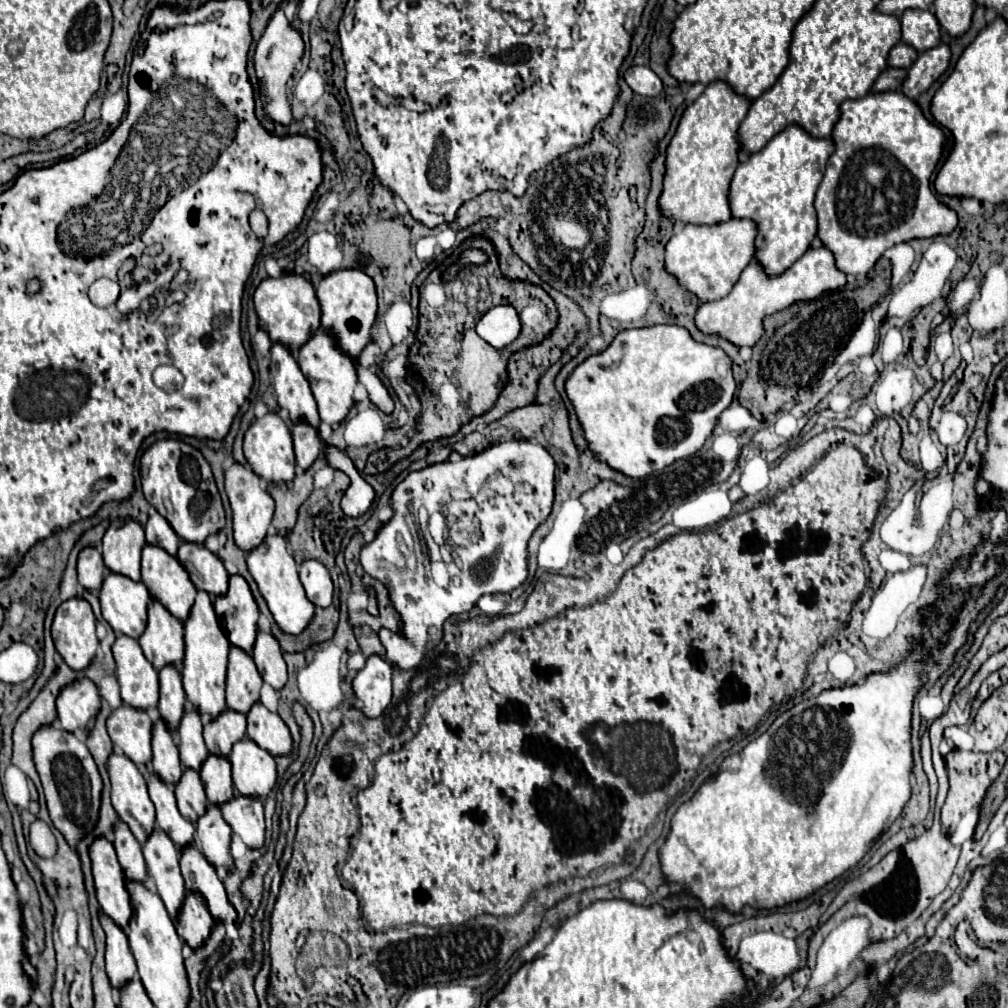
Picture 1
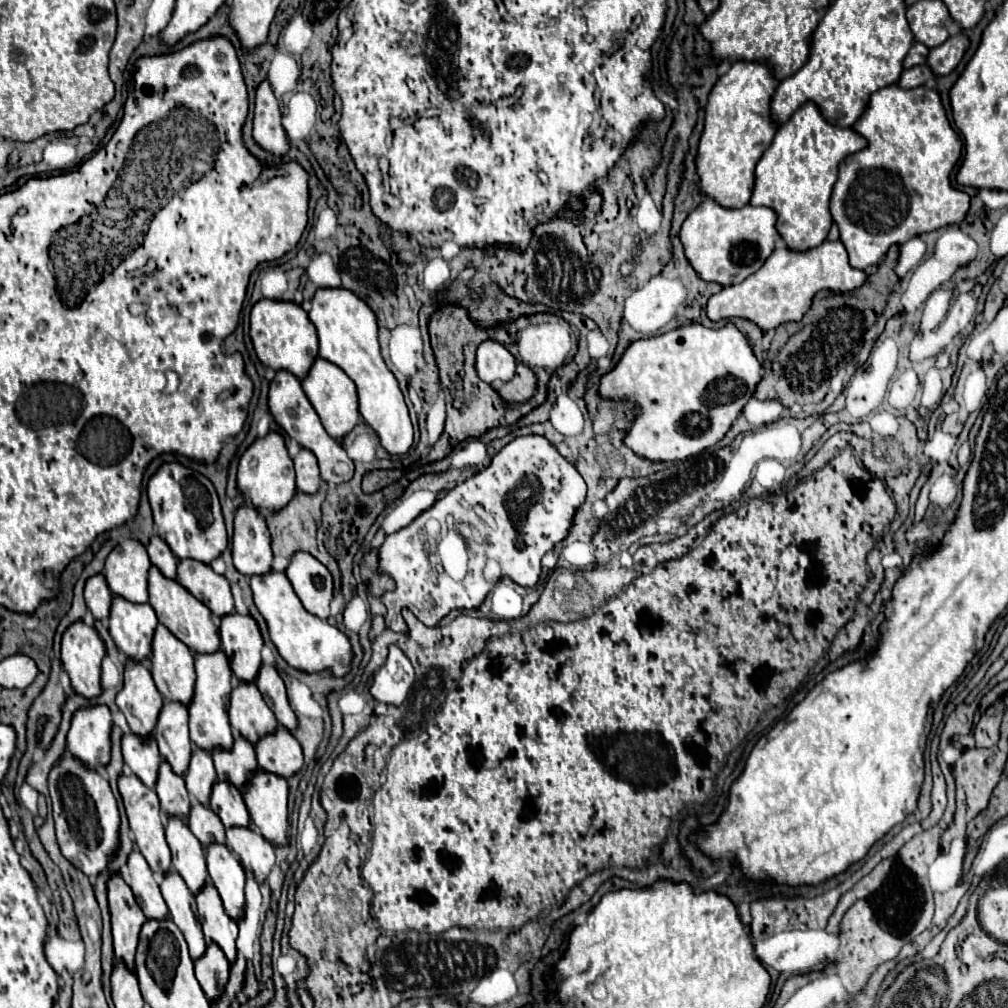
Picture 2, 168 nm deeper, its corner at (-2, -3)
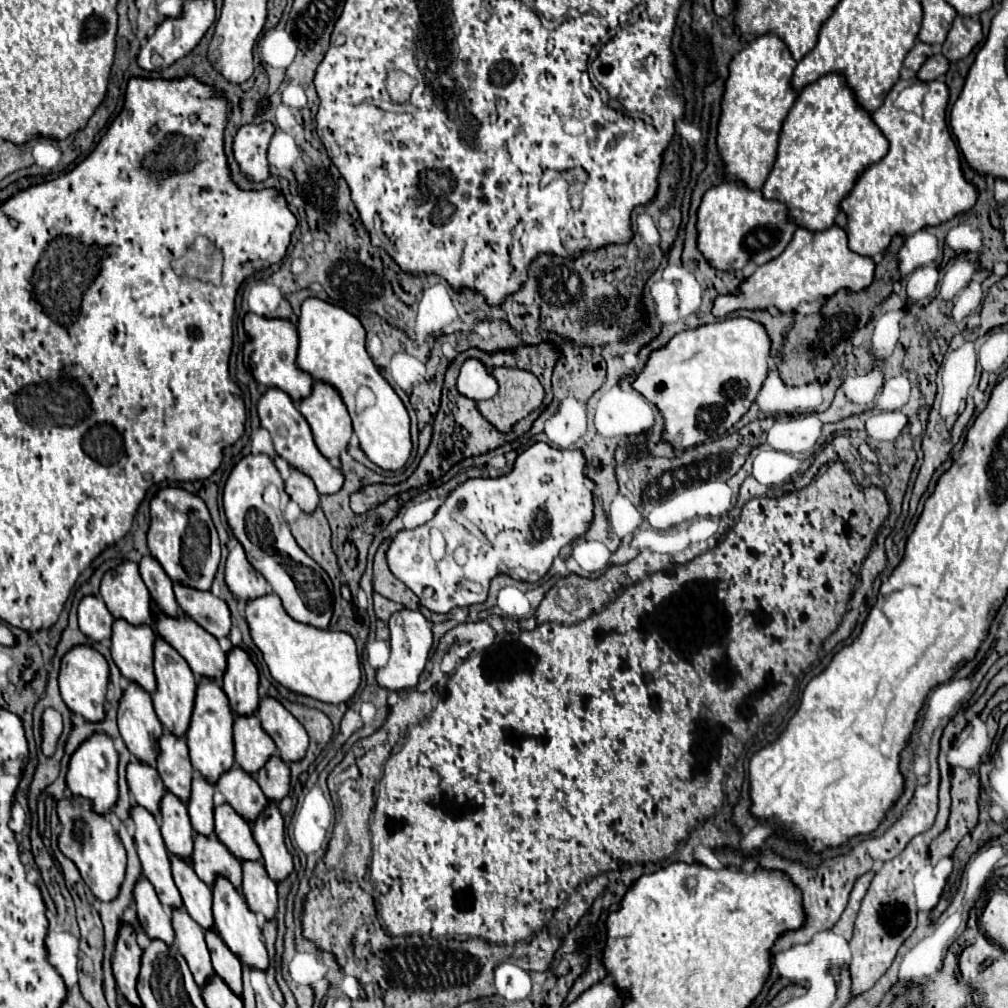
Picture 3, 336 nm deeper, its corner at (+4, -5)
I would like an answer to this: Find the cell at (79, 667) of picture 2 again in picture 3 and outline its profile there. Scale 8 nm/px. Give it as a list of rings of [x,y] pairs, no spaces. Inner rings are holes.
[[[76,645],[72,647],[60,663],[60,693],[64,697],[64,703],[70,707],[70,711],[80,713],[88,721],[100,721],[104,719],[104,699],[106,699],[106,685],[108,685],[108,663],[106,659],[88,645]]]

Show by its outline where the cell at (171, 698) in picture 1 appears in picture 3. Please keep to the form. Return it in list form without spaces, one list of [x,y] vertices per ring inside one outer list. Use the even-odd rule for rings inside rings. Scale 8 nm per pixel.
[[[162,733],[162,737],[158,739],[158,747],[160,753],[158,753],[156,769],[166,789],[186,803],[190,795],[190,781],[192,781],[192,765],[188,759],[186,741],[174,733]]]

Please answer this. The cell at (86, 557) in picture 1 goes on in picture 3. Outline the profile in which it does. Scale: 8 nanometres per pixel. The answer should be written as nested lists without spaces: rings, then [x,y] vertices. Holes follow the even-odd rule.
[[[86,595],[78,605],[78,623],[86,637],[94,641],[110,639],[112,635],[112,613],[108,613],[108,607],[100,597]]]

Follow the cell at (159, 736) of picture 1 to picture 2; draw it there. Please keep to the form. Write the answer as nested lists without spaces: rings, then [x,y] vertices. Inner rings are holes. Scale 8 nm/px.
[[[166,761],[160,765],[156,795],[160,797],[160,811],[166,817],[186,817],[190,813],[190,797],[184,779],[180,775],[174,775]]]

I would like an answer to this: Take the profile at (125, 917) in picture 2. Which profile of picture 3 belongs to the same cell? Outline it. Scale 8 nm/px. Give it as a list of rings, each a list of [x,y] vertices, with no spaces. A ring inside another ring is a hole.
[[[124,923],[118,931],[116,951],[112,957],[112,969],[114,969],[114,979],[116,979],[118,989],[136,1007],[140,1007],[140,997],[136,993],[140,953],[142,949],[136,943],[136,929],[130,923]]]

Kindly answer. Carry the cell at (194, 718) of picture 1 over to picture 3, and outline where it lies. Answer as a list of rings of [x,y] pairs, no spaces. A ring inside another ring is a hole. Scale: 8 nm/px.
[[[194,773],[192,791],[188,799],[188,813],[190,813],[192,827],[196,833],[202,833],[202,835],[214,833],[212,795],[214,795],[214,785],[208,783],[200,773]]]

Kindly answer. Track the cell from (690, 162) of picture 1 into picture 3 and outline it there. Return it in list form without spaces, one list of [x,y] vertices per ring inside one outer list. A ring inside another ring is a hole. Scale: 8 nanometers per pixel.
[[[766,33],[748,43],[728,65],[716,147],[724,163],[724,173],[752,191],[762,189],[772,169],[782,121],[798,97],[790,87],[794,67],[796,61],[788,53],[788,47],[774,33]]]

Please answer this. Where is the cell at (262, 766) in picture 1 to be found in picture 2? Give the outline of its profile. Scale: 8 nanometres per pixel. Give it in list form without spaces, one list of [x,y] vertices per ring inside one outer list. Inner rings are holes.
[[[258,771],[244,787],[244,803],[260,835],[276,849],[288,847],[288,783],[286,779]]]

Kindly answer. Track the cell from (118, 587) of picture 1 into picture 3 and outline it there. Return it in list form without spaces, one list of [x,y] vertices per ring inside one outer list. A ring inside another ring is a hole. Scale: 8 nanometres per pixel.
[[[114,619],[112,625],[112,659],[120,673],[142,685],[148,693],[156,689],[152,649],[154,649],[154,629],[152,625],[128,625],[124,619]]]

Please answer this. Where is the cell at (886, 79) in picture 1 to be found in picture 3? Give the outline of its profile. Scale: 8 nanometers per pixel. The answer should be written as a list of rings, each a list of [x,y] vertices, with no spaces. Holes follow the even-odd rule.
[[[936,53],[936,55],[932,55],[932,57],[920,67],[920,71],[916,73],[916,79],[920,79],[922,83],[930,83],[930,81],[942,77],[946,71],[948,71],[948,61],[946,61],[946,57],[940,55],[940,53]]]

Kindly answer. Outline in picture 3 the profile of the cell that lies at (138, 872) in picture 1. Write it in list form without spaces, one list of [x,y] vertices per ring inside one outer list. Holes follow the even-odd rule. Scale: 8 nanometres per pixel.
[[[144,875],[134,885],[134,903],[138,911],[138,921],[142,929],[148,933],[148,937],[156,937],[172,945],[174,931],[170,925],[170,913],[160,905],[160,899],[156,897],[152,883]]]

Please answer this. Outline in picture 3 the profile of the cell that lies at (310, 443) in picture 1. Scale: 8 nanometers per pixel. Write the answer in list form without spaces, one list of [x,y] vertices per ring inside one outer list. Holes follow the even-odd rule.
[[[298,469],[290,471],[290,477],[286,479],[286,493],[306,513],[312,513],[320,501],[320,493],[316,491],[316,485],[312,485],[312,479]]]

